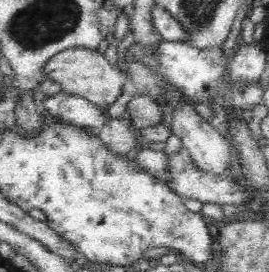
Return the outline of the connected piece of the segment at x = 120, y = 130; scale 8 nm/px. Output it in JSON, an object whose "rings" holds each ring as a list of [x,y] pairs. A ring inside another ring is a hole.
{"rings":[[[127,109],[122,119],[110,118],[108,123],[99,130],[99,135],[113,147],[113,151],[131,153],[131,150],[138,146],[136,141],[136,131],[138,128],[133,124],[133,119]]]}

